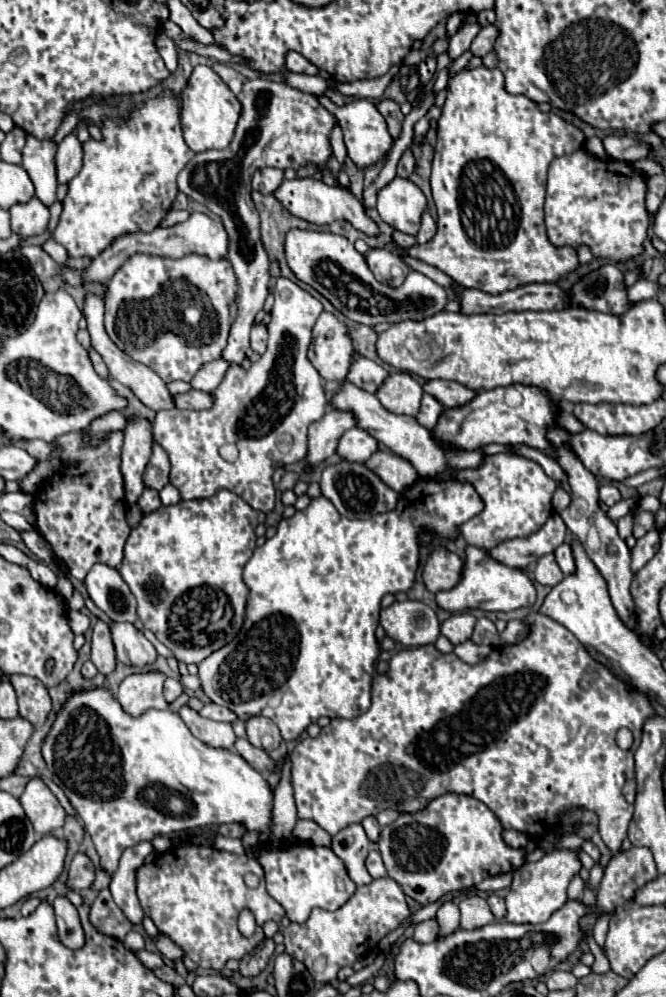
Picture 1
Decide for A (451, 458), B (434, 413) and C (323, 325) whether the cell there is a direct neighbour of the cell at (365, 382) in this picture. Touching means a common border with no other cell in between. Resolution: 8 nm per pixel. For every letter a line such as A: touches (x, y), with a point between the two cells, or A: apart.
A: touches (359, 387)
B: apart
C: touches (351, 365)

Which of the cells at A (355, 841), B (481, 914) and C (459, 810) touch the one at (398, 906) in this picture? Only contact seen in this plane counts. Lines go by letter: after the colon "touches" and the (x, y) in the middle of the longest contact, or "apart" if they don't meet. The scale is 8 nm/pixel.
A: touches (365, 884)
B: apart
C: touches (397, 884)

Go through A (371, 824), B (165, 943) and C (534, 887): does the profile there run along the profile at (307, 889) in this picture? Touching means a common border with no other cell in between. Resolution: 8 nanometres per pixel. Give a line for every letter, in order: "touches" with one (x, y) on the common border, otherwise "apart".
A: apart
B: apart
C: apart

